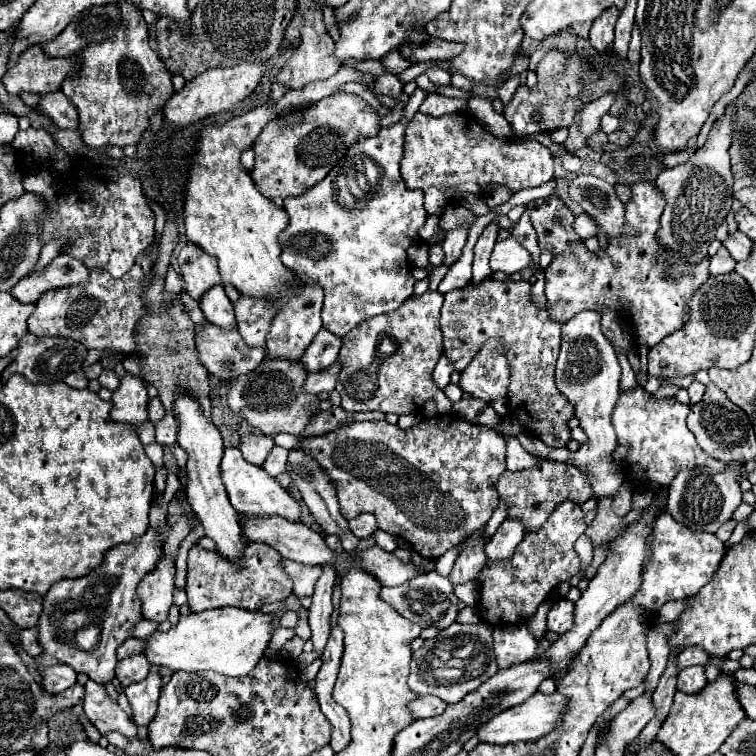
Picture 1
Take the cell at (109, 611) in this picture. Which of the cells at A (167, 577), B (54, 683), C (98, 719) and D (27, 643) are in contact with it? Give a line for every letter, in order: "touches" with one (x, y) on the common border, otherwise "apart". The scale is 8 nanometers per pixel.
A: touches (138, 585)
B: touches (69, 666)
C: touches (96, 681)
D: touches (38, 639)

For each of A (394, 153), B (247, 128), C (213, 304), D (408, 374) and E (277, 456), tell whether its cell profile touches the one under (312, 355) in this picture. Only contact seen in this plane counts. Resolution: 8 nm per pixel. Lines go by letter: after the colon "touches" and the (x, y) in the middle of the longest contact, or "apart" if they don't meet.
A: touches (331, 332)
B: touches (309, 344)
C: apart
D: touches (340, 348)
E: apart

